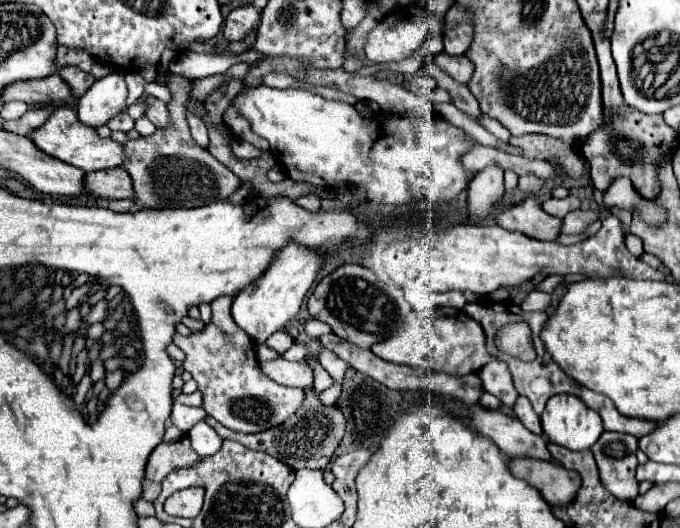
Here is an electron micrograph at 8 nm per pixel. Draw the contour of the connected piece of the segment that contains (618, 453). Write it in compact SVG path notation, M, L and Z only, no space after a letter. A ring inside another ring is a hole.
M602 432L592 446L594 460L598 464L606 490L622 500L634 500L638 496L636 480L636 450L638 438L622 432Z

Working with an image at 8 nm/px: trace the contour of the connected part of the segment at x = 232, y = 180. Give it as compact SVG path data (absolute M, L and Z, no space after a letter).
M171 74L168 89L174 100L168 108L172 126L124 144L124 168L134 182L132 200L138 208L198 208L226 200L242 186L242 180L234 172L220 164L206 148L194 144L184 112L184 102L190 98L190 84L190 79Z

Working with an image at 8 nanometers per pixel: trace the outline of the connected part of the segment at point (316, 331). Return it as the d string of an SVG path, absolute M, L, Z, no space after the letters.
M310 318L310 320L304 324L304 330L306 330L306 334L308 334L310 338L318 338L318 336L322 336L322 334L332 332L330 326L326 326L326 324L322 324L322 322L314 320L314 318Z

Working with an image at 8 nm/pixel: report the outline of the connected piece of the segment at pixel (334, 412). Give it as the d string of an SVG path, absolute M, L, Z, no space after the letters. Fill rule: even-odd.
M312 388L306 390L306 400L302 404L302 408L298 410L298 414L294 414L290 420L286 420L286 424L266 430L266 432L258 432L258 434L242 434L242 432L234 432L224 428L220 422L216 422L214 418L206 416L204 418L208 426L212 426L224 440L236 440L240 444L244 444L250 450L262 450L274 458L280 458L282 462L286 462L290 468L298 470L298 468L314 468L314 470L324 470L338 446L338 442L344 436L344 420L342 420L342 412L338 412L338 408L326 408L320 404L318 394L314 394Z

